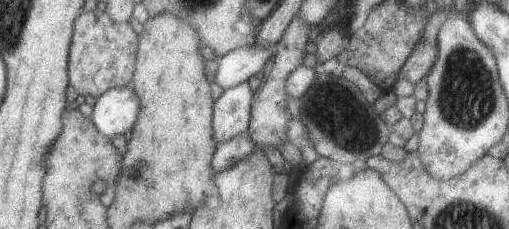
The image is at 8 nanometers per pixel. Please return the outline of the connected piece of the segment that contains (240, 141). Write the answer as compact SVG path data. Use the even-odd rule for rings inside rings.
M251 135L237 136L227 143L221 144L214 157L213 169L219 173L231 169L236 163L249 157L259 145Z

